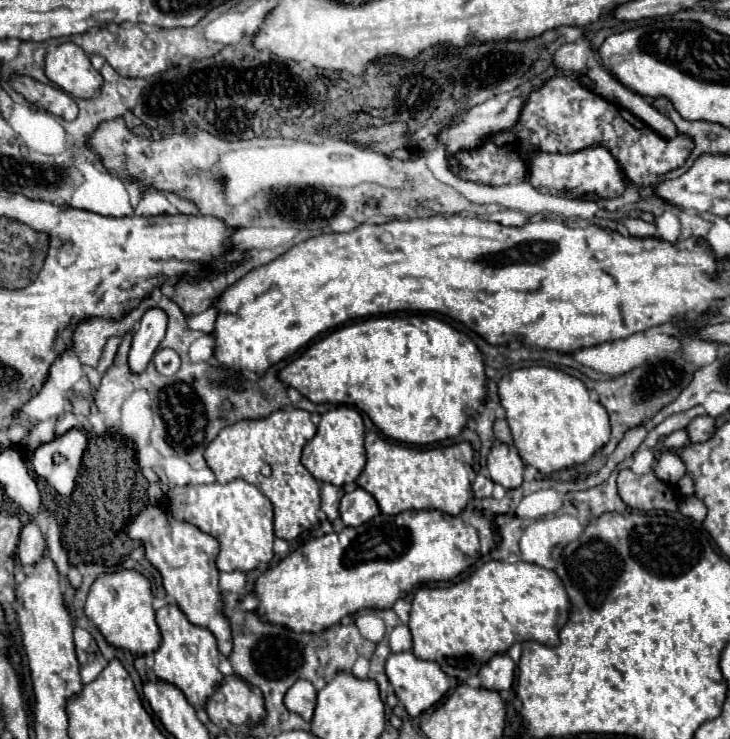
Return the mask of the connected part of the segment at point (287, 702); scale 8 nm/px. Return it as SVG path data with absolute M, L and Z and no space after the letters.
M298 680L284 696L284 706L302 716L306 722L312 720L314 716L314 706L316 706L316 688L308 680Z

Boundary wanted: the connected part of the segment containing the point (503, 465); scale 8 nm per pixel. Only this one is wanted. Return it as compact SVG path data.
M494 442L488 454L488 472L490 478L504 488L516 488L522 484L522 470L524 462L518 454L518 450L504 442Z

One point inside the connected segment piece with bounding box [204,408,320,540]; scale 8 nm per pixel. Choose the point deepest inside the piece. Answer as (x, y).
(266, 452)

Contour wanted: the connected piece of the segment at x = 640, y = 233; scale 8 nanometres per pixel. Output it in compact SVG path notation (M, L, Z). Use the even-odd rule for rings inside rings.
M624 218L624 226L628 228L628 232L632 236L638 236L638 238L650 238L650 236L658 236L658 230L654 224L648 224L640 218Z

